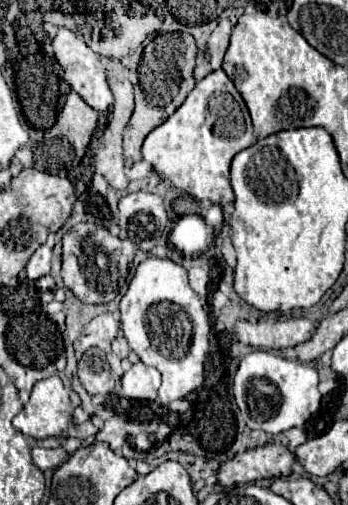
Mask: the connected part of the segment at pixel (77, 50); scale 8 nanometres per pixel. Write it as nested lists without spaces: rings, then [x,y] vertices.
[[[59,28],[57,36],[53,38],[53,52],[55,52],[55,58],[57,62],[61,64],[63,68],[63,78],[65,82],[95,110],[99,112],[105,112],[109,110],[111,102],[113,102],[113,94],[107,86],[107,80],[105,80],[105,70],[101,68],[101,60],[99,60],[99,54],[95,54],[75,32],[67,30],[67,28]]]

